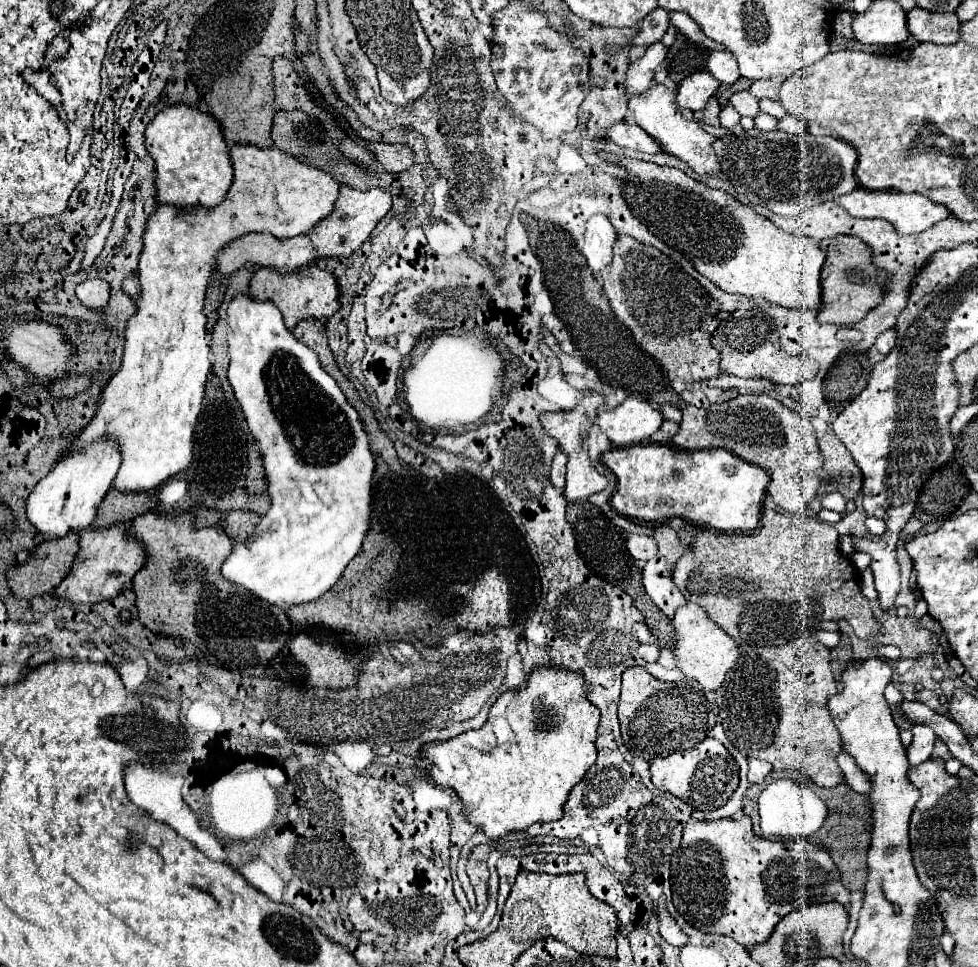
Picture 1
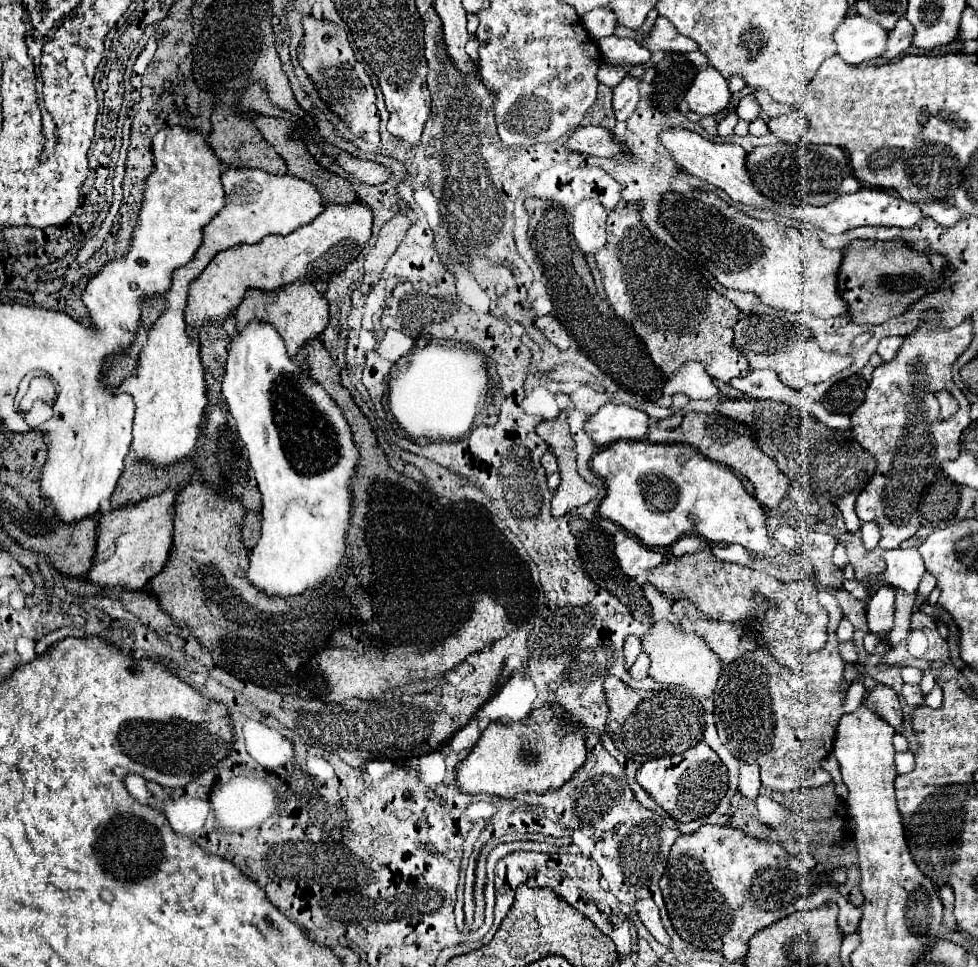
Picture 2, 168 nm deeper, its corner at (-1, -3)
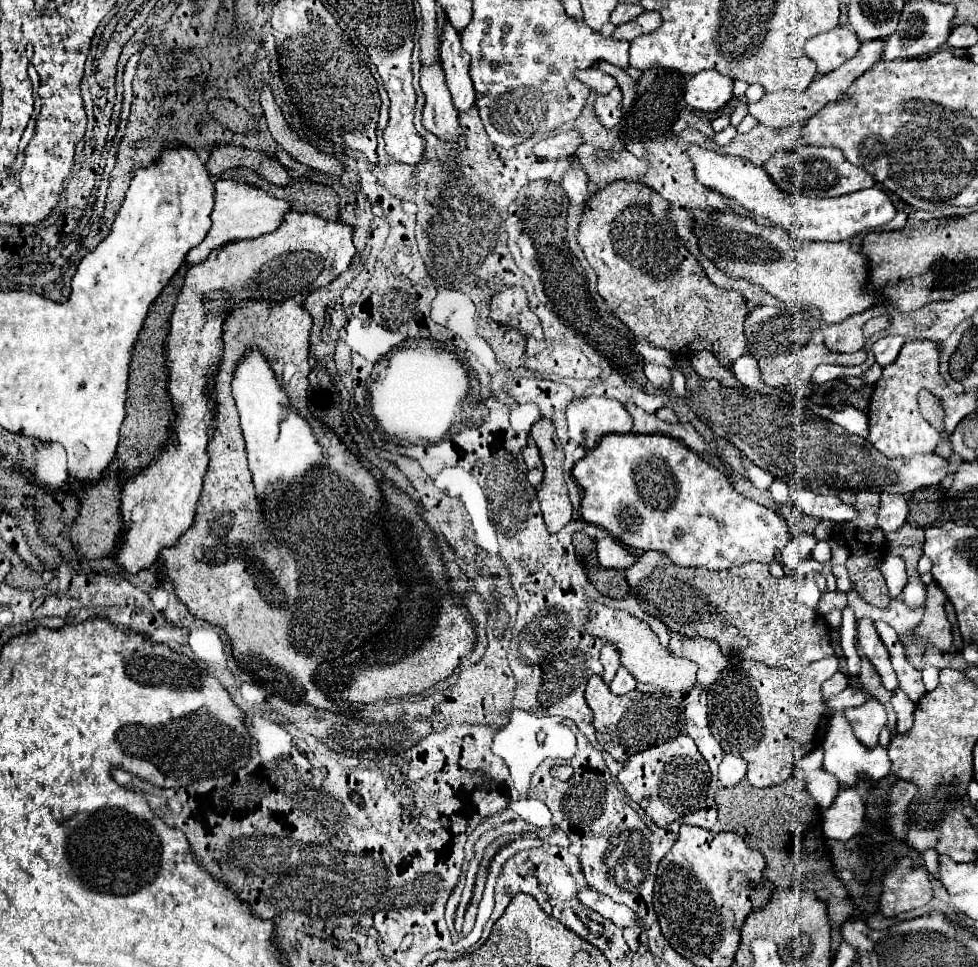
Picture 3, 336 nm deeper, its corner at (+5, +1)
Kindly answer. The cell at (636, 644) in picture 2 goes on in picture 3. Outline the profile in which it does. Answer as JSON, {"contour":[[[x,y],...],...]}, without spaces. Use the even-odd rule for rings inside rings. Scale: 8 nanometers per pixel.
{"contour":[[[605,645],[601,649],[601,655],[599,655],[599,661],[603,665],[603,681],[609,685],[619,669],[619,655],[617,655],[617,649],[613,645]]]}

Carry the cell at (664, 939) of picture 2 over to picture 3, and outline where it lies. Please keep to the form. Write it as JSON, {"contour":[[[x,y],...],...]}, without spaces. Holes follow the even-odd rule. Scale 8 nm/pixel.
{"contour":[[[585,889],[585,891],[577,893],[577,899],[581,901],[581,905],[597,911],[601,917],[609,919],[611,923],[615,923],[619,927],[633,927],[635,923],[639,923],[637,915],[629,907],[615,903],[609,897],[595,893],[593,889]]]}

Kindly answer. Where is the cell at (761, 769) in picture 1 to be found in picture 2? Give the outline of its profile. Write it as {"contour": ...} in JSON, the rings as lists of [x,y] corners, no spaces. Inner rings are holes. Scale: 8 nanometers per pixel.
{"contour":[[[743,763],[739,769],[739,791],[741,791],[741,795],[755,799],[759,795],[759,787],[761,787],[759,767]]]}

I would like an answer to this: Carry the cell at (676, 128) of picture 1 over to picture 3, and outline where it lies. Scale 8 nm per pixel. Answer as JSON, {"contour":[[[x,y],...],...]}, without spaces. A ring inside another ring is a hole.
{"contour":[[[689,145],[689,155],[691,161],[695,165],[695,177],[707,187],[713,189],[733,201],[737,201],[739,205],[743,205],[747,211],[767,217],[771,219],[773,225],[783,227],[793,239],[799,241],[847,241],[859,233],[865,233],[867,229],[875,229],[881,227],[885,223],[889,223],[895,217],[895,205],[891,203],[891,199],[885,195],[885,191],[877,189],[877,187],[869,187],[857,193],[849,193],[849,195],[841,195],[841,197],[833,197],[833,199],[809,199],[803,195],[787,195],[781,193],[781,189],[777,189],[777,185],[773,185],[773,179],[765,173],[763,167],[755,167],[751,161],[745,161],[741,157],[731,157],[731,155],[721,155],[715,151],[707,151],[701,149],[699,145]]]}

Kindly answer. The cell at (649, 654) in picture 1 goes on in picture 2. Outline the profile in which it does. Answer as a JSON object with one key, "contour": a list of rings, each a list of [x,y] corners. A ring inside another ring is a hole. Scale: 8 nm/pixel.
{"contour":[[[641,653],[637,661],[631,665],[631,675],[635,679],[645,679],[649,675],[649,665],[651,665],[651,659],[645,653]]]}

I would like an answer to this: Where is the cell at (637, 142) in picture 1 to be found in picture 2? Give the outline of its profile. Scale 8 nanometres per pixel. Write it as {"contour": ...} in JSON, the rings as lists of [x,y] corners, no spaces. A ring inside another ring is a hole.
{"contour":[[[597,125],[579,127],[571,135],[567,145],[577,153],[587,153],[587,155],[597,155],[597,157],[613,157],[617,153],[623,153],[625,149],[623,143],[615,141],[609,129],[597,127]]]}

